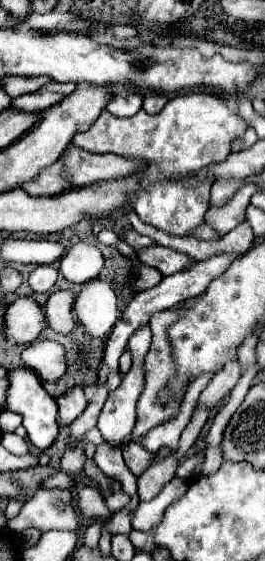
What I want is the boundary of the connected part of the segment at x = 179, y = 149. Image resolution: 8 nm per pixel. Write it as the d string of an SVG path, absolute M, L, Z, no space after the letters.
M190 90L172 98L164 110L154 116L140 110L130 118L118 118L104 110L90 130L74 136L72 144L88 152L112 152L148 160L146 170L138 172L142 176L142 186L132 200L134 212L144 224L152 224L170 236L188 236L204 222L204 212L210 206L210 182L186 188L178 180L204 170L208 164L226 160L230 142L242 136L248 126L248 122L228 110L222 96Z

